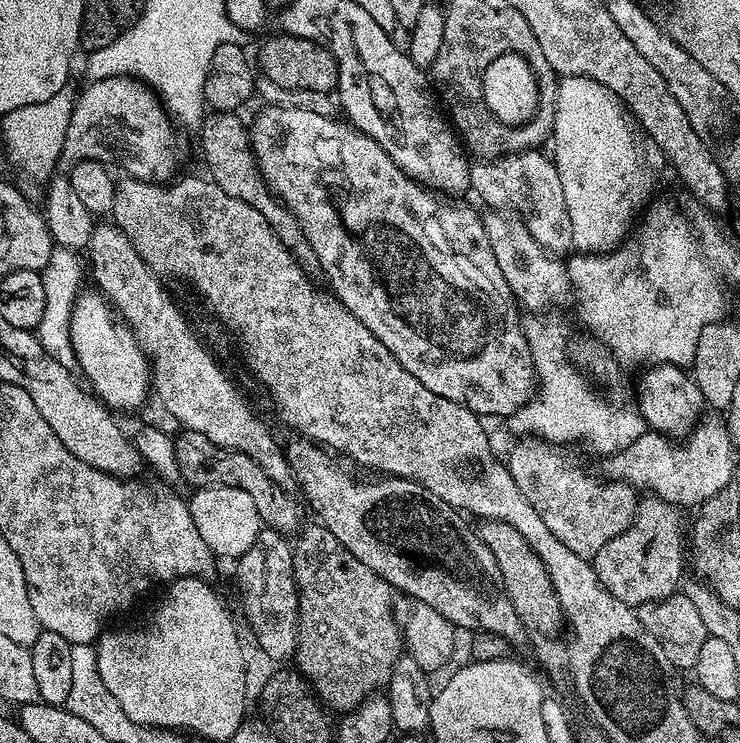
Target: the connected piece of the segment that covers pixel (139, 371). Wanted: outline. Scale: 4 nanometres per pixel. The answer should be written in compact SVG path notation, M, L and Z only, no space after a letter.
M81 291L72 307L70 338L75 363L80 363L85 378L92 383L91 391L109 409L136 408L140 403L141 407L150 396L148 359L133 338L132 331L114 315L107 299L99 291L91 291Z

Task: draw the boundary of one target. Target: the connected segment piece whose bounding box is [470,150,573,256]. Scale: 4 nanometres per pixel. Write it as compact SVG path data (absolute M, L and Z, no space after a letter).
M533 150L530 152L521 152L515 156L506 156L499 160L491 162L480 162L471 169L472 182L471 191L475 191L481 200L494 210L503 210L522 217L530 234L535 238L542 247L547 249L553 255L562 256L564 252L568 253L573 249L572 224L568 215L568 207L566 206L564 193L558 178L558 170L553 161L543 156L543 151Z

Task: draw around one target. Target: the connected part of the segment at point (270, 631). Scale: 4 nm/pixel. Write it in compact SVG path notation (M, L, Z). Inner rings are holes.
M265 527L259 534L258 538L254 542L254 546L250 546L250 550L246 550L246 554L242 554L236 561L236 576L240 579L240 592L244 595L244 616L248 619L248 624L252 627L252 632L256 635L256 644L261 648L262 651L265 652L266 655L269 656L272 660L280 660L276 662L284 662L284 660L293 655L296 651L296 637L298 635L298 613L300 611L300 597L296 591L296 579L294 578L294 570L292 569L292 550L293 545L291 543L288 544L283 535L277 532L275 528Z

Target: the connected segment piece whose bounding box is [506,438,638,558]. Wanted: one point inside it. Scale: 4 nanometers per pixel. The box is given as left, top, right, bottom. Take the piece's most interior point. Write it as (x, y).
(583, 512)

